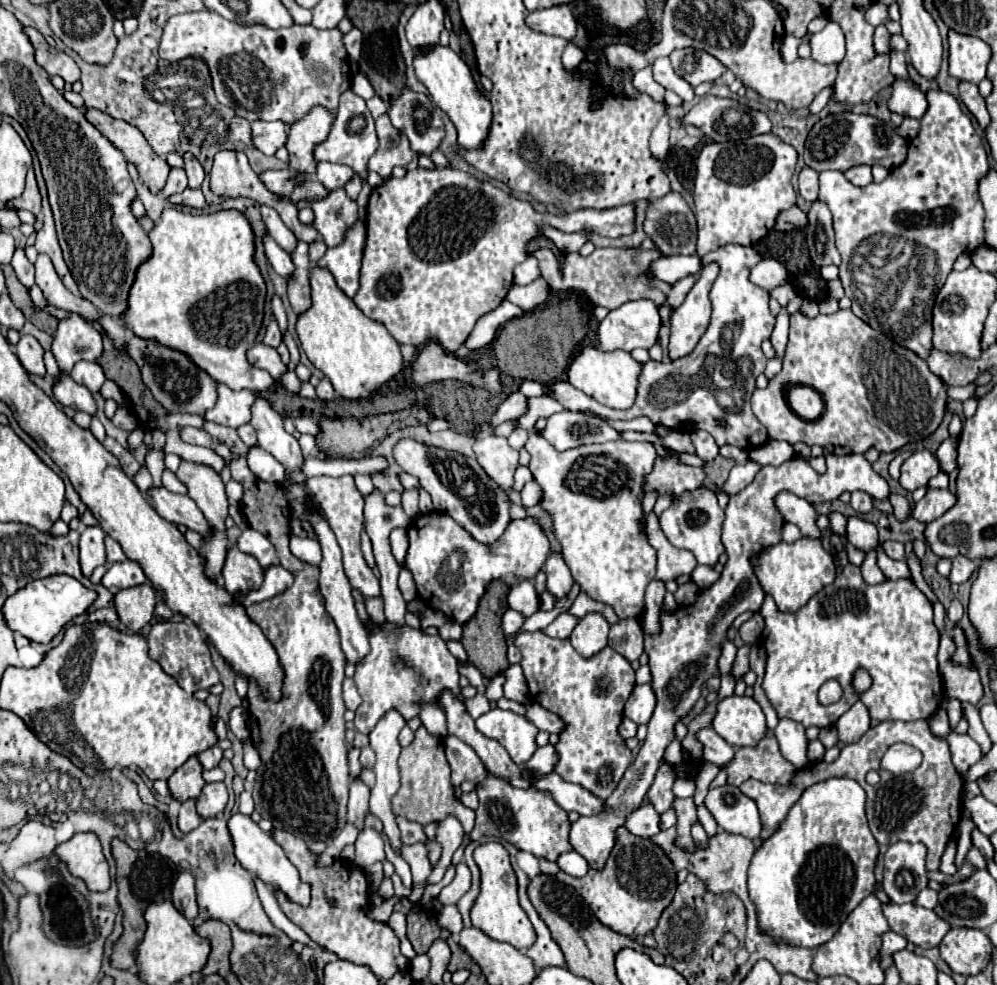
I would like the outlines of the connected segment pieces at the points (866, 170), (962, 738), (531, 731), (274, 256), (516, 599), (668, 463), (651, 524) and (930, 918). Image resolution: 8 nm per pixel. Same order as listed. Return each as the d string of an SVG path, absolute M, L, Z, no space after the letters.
M857 166L857 168L849 168L845 172L845 178L855 184L855 186L867 186L873 182L873 176L871 176L871 168L869 166Z
M949 732L949 734L945 736L945 740L949 742L955 768L959 770L959 774L965 776L967 768L981 760L981 750L977 748L977 744L973 744L973 738L971 738L969 734Z
M493 708L475 720L475 728L487 738L497 740L509 752L515 764L523 766L525 760L529 760L537 750L537 726L511 710Z
M269 234L265 236L265 252L267 252L267 258L269 258L273 270L279 276L283 276L285 280L291 280L293 272L295 272L295 264L291 260L291 256L283 248L279 248L277 242Z
M523 580L521 584L511 586L507 602L513 610L521 612L523 616L531 616L539 610L539 596L537 596L535 586L533 586L531 580Z
M667 456L665 460L657 458L653 472L647 476L645 492L657 490L659 494L675 492L675 496L681 496L681 492L693 490L705 484L703 480L705 480L703 468L685 466L673 456Z
M653 510L647 514L647 534L651 546L657 550L657 580L677 580L679 576L693 572L693 568L697 566L693 554L675 548L671 542L665 540L665 534L661 532L657 524L657 514Z
M883 904L883 914L893 932L921 948L939 946L943 936L951 930L947 920L941 920L933 910L917 904Z

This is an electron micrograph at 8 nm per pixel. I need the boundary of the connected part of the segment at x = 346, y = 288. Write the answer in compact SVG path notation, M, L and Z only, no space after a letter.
M359 220L349 232L343 244L335 248L327 248L327 254L317 262L317 266L327 268L337 286L353 298L359 290L359 270L361 270L361 258L365 248L365 224Z

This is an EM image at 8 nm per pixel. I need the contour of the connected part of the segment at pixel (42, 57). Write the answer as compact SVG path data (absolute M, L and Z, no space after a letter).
M25 28L25 32L27 32L27 36L31 38L31 42L35 46L37 64L41 64L51 76L59 74L69 84L79 80L79 76L81 76L79 66L73 62L73 58L69 54L65 54L57 48L51 48L35 28Z

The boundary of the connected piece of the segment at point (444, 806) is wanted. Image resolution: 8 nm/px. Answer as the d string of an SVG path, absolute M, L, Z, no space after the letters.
M421 726L415 732L415 740L407 748L401 750L399 774L401 774L401 788L391 802L395 814L405 816L423 826L429 822L441 822L445 816L455 814L461 820L465 834L469 834L473 830L475 812L471 808L465 808L459 800L453 800L451 778L449 778L451 770L449 770L449 762L445 758L445 746L443 746L441 736L433 736L431 732L427 732L425 726Z

